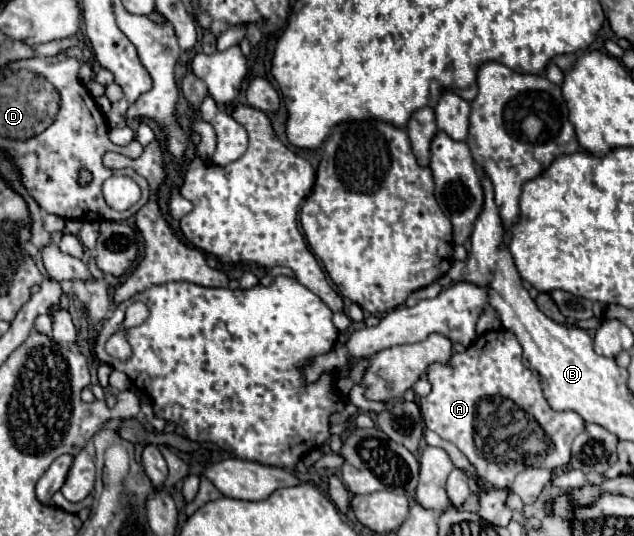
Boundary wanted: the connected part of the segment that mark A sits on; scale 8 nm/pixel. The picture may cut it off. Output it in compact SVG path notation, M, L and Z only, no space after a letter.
M496 329L480 335L474 341L474 345L470 345L464 353L454 353L446 365L442 363L430 365L428 381L432 385L432 391L430 395L418 401L426 427L436 431L442 439L452 441L468 457L478 477L484 481L484 487L472 493L460 507L460 511L478 513L480 509L478 499L482 493L488 491L488 487L494 489L510 487L514 483L514 477L526 467L546 467L546 469L566 467L570 461L572 441L586 427L586 423L582 421L582 417L578 417L578 413L574 411L558 413L550 409L550 405L546 405L538 377L524 367L522 347L518 345L514 333L510 333L508 329Z

